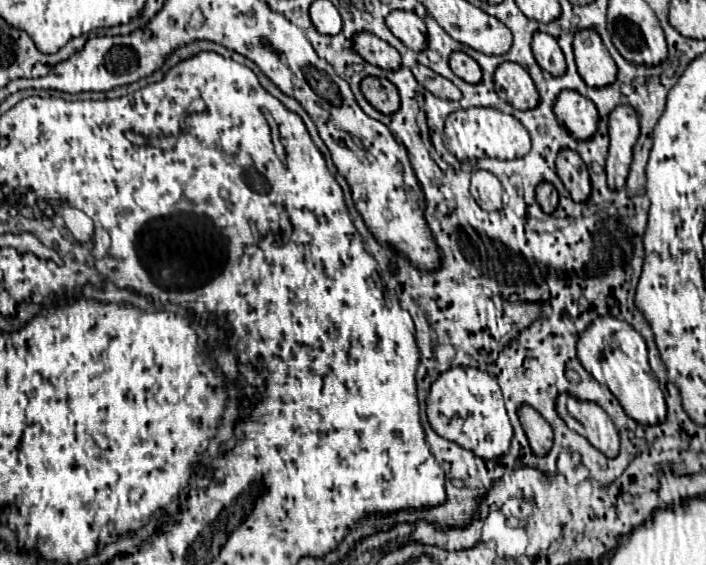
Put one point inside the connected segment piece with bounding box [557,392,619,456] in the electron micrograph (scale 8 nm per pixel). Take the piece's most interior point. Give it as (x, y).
(586, 418)

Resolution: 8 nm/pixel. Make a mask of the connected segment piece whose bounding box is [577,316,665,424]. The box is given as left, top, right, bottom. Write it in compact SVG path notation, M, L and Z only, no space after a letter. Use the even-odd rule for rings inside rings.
M615 316L595 318L577 340L577 356L583 368L599 383L609 386L625 412L641 424L657 424L665 418L665 400L651 374L643 336L625 320Z

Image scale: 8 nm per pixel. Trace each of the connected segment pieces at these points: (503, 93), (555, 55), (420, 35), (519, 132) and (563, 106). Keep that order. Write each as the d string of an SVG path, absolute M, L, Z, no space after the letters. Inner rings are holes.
M503 62L495 70L493 84L497 96L517 110L529 110L537 106L535 84L527 74L527 70L523 70L519 64Z
M535 32L531 50L533 50L537 64L543 70L551 72L553 76L561 76L565 72L565 58L563 58L563 52L553 36L549 36L545 32Z
M393 10L385 18L389 30L411 50L421 52L427 48L427 36L425 36L425 24L415 12L407 10Z
M467 108L449 114L447 118L453 124L459 150L463 158L499 158L499 160L513 160L525 156L531 150L531 138L525 126L511 114L503 114L495 108Z
M563 90L553 104L553 112L555 112L557 120L577 140L585 140L585 138L593 136L593 132L597 130L595 104L575 90Z

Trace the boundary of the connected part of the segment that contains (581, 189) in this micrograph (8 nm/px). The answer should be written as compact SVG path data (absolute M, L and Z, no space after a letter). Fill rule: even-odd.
M565 148L557 154L557 174L575 202L583 202L589 198L591 192L589 172L585 162L575 150Z

